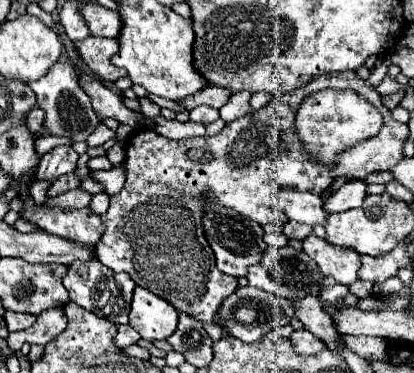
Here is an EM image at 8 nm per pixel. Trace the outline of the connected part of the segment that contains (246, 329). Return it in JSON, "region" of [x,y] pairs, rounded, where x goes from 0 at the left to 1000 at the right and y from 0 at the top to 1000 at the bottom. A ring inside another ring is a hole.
{"region":[[[592,767],[592,772],[572,772],[568,788],[558,788],[534,831],[529,831],[529,853],[543,874],[543,890],[553,901],[568,901],[587,917],[621,917],[630,912],[640,895],[659,890],[659,885],[674,885],[679,874],[698,869],[703,853],[713,847],[713,831],[703,826],[703,815],[688,804],[688,799],[674,799],[674,794],[659,794],[640,777],[626,777],[626,772],[606,772],[606,767]]]}

